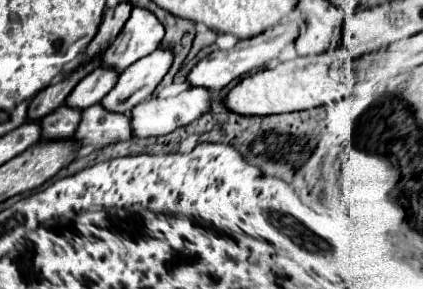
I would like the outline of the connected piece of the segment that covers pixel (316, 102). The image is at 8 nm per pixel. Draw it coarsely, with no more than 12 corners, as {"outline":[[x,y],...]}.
{"outline":[[344,49],[296,57],[246,77],[228,109],[274,115],[352,93]]}

